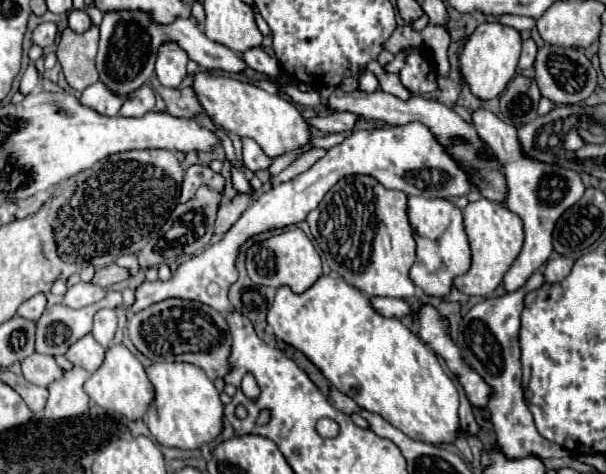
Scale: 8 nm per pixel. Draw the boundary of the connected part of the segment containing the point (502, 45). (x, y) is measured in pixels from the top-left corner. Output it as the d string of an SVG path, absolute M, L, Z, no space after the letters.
M498 22L480 24L468 38L460 56L460 72L464 76L464 82L470 86L470 92L480 100L492 100L500 96L510 78L516 74L520 48L520 34L514 28L502 26Z

